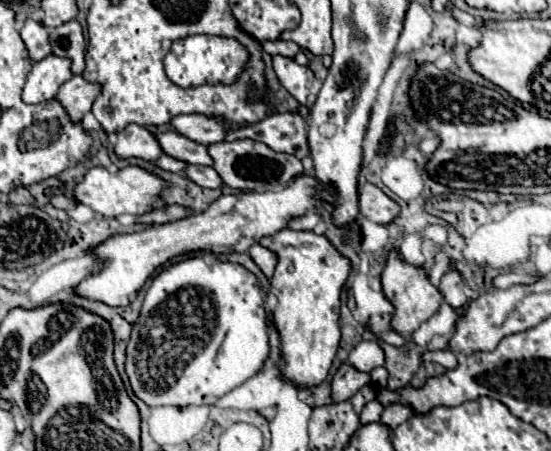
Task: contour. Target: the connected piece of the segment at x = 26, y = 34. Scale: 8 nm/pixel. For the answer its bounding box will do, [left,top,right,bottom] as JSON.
[21,18,51,60]

